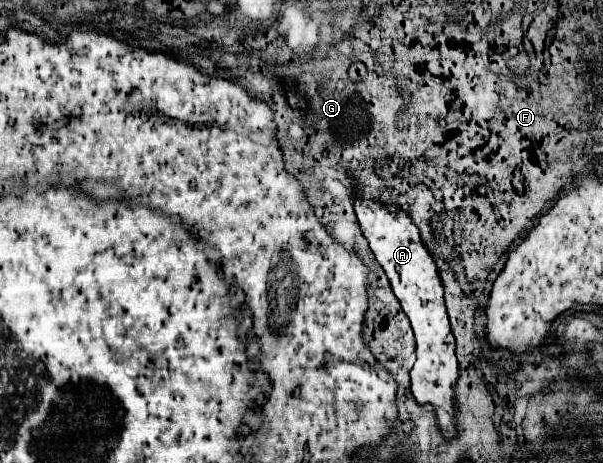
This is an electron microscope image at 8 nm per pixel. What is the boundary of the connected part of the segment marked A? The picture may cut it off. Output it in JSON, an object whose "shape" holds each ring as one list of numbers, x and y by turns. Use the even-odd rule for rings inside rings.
{"shape":[[356,201,354,203,358,221,362,225,364,237,370,243,376,261,386,271,392,291,402,303,408,315,414,335,416,335,416,363,410,371,412,395,418,403,432,403,438,413,438,425,446,437,454,435,454,407,452,407,452,387,458,379,458,361,454,355,454,337,450,331,450,321,444,309,442,283,436,265,420,241,420,233,408,215,388,213,382,203,376,201]]}

